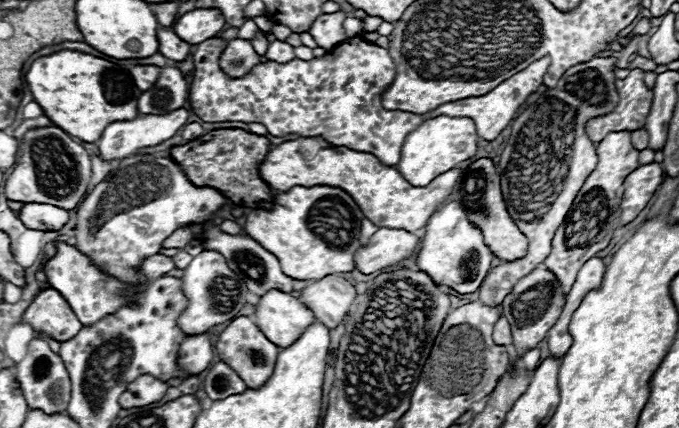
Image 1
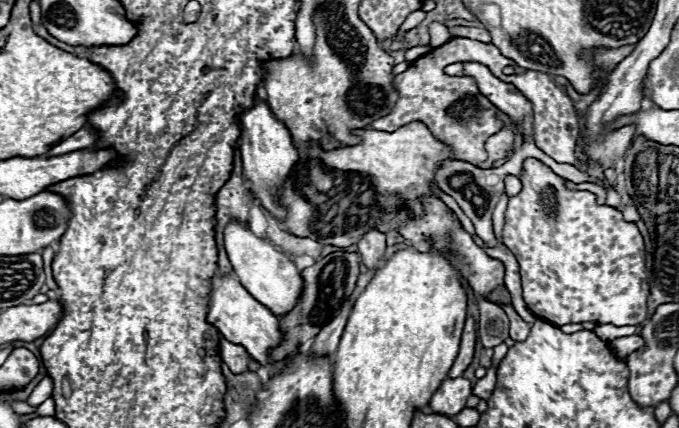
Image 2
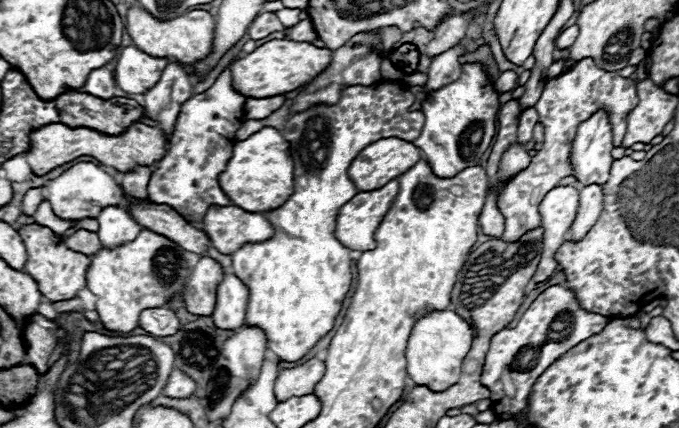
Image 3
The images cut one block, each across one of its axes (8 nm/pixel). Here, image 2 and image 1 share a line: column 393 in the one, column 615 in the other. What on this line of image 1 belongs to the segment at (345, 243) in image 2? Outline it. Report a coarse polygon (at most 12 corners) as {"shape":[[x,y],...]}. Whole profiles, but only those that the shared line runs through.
{"shape":[[610,132],[544,266],[568,294],[620,226],[630,132]]}

